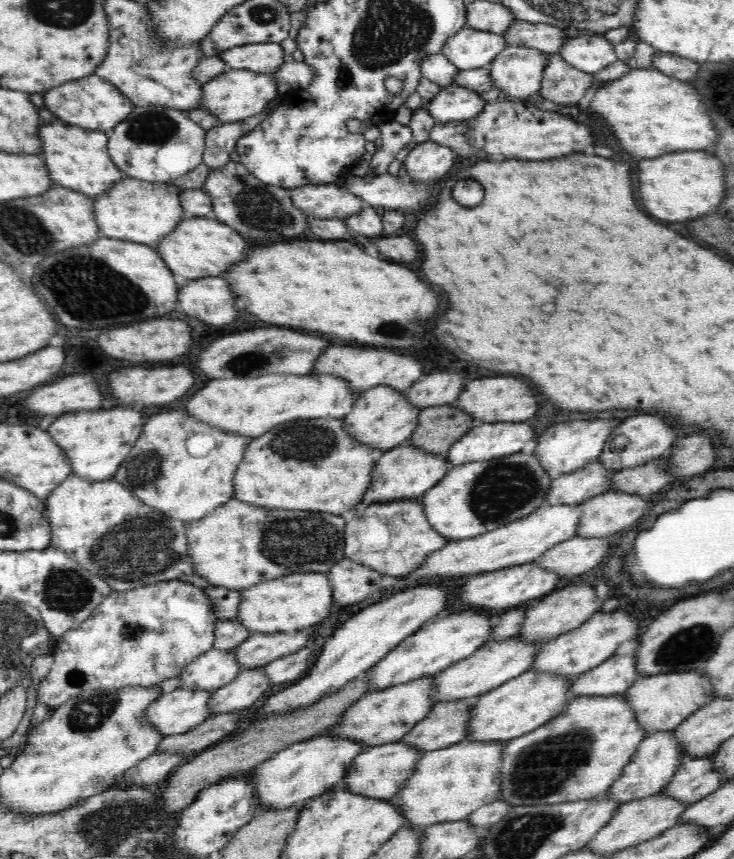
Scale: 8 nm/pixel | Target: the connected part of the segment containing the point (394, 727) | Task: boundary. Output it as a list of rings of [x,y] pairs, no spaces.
[[[422,678],[421,681],[410,682],[409,685],[393,686],[392,689],[377,693],[366,693],[357,702],[347,707],[339,720],[320,735],[330,736],[338,740],[348,740],[358,748],[377,747],[400,742],[418,722],[421,722],[431,710],[428,691],[431,690],[433,678]]]

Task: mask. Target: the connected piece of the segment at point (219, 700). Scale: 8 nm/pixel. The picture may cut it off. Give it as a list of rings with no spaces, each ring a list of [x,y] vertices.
[[[262,668],[239,671],[233,682],[211,694],[207,705],[209,716],[218,716],[218,714],[221,716],[222,714],[238,715],[241,710],[252,707],[254,702],[257,702],[257,699],[262,697],[262,694],[269,688],[266,679],[262,676]]]

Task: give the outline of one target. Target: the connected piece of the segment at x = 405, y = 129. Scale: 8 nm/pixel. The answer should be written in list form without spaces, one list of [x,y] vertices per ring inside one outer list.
[[[394,118],[379,126],[381,130],[381,147],[373,155],[369,166],[376,170],[376,174],[382,175],[389,172],[389,165],[394,162],[396,154],[408,143],[413,142],[413,130],[409,125],[402,125]]]

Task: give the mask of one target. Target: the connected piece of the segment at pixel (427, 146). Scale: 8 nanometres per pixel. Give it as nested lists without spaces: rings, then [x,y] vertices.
[[[432,139],[412,149],[404,164],[410,178],[418,182],[435,182],[454,168],[457,157],[453,148]]]

